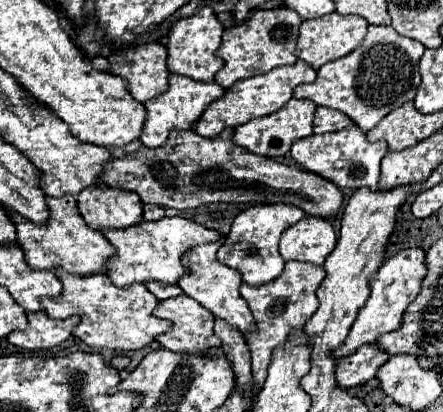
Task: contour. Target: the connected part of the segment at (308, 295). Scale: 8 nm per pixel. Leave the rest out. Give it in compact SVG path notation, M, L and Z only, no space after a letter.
M289 260L289 262L285 262L285 268L279 274L279 278L271 280L269 284L261 284L261 286L249 286L245 282L241 284L241 288L239 288L241 290L241 298L249 304L249 310L253 312L255 326L257 326L255 332L245 334L245 340L247 340L249 352L251 352L253 396L265 384L267 366L271 362L273 348L279 346L279 344L283 344L293 328L303 328L305 322L307 322L307 318L311 318L311 314L317 310L319 302L317 302L315 290L323 282L323 278L325 278L325 270L321 266Z

